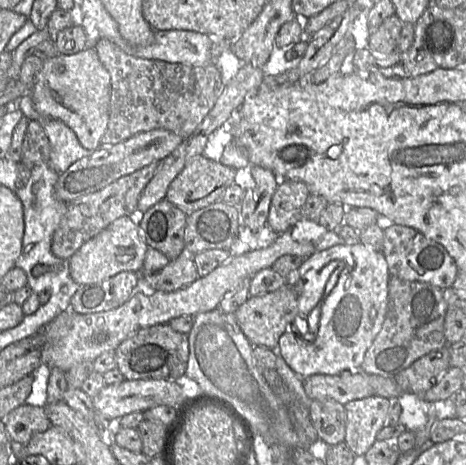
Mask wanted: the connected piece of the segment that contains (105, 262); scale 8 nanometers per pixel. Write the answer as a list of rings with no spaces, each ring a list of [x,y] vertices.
[[[134,215],[122,216],[68,259],[70,276],[77,284],[86,285],[96,284],[123,271],[139,273],[142,271],[147,250],[148,245],[141,235],[137,218]]]

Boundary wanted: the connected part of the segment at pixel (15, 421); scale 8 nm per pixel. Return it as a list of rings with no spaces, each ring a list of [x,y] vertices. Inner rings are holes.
[[[23,404],[5,417],[4,425],[11,441],[26,444],[36,433],[45,432],[51,423],[44,407]]]

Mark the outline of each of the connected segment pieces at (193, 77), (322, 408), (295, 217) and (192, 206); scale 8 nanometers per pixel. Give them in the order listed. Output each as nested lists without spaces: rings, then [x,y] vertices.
[[[106,38],[97,42],[95,50],[111,76],[110,116],[101,146],[112,146],[156,129],[168,130],[186,139],[203,122],[225,86],[215,61],[194,67],[143,59],[127,54]]]
[[[311,400],[309,414],[318,438],[329,446],[345,440],[345,406],[334,400]]]
[[[281,181],[272,197],[267,225],[278,235],[302,219],[302,207],[310,192],[305,183]]]
[[[196,156],[173,180],[165,199],[189,215],[220,202],[226,189],[235,183],[236,174],[219,161]]]

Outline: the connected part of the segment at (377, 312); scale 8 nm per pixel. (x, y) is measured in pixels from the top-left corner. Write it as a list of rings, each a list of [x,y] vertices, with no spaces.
[[[361,242],[335,245],[304,259],[295,277],[288,279],[297,294],[298,313],[278,341],[279,353],[288,366],[301,378],[361,370],[365,354],[380,332],[386,316],[390,276],[383,253]]]

